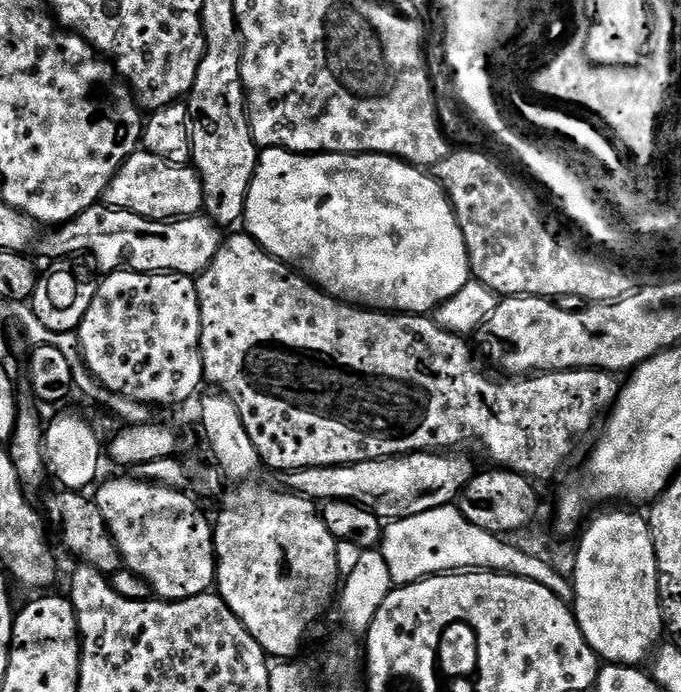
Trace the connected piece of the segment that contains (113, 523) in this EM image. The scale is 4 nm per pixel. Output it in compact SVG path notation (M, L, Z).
M108 480L95 489L94 499L106 526L114 538L124 560L124 567L135 576L140 576L151 584L153 593L162 600L185 600L201 596L216 583L216 541L214 528L204 517L204 512L196 508L187 491L164 488L160 484L150 484L146 480Z

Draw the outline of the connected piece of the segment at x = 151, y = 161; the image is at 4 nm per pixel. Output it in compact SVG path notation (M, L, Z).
M137 150L114 174L110 186L106 186L102 200L107 207L126 210L147 220L183 220L189 216L201 215L204 191L195 168L171 164L154 154Z

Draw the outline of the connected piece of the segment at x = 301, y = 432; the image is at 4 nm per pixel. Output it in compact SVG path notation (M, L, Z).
M247 234L232 236L229 240L227 237L221 243L218 254L214 254L210 266L206 266L206 270L195 277L195 281L200 311L200 353L204 379L209 385L212 383L213 389L231 398L234 406L238 408L238 414L242 416L242 426L246 426L246 434L250 434L250 442L254 442L254 450L258 450L261 461L267 467L269 464L270 467L277 468L277 473L280 474L303 468L382 460L385 456L407 456L410 452L452 450L455 449L452 448L455 444L477 440L488 451L489 458L496 463L493 465L540 482L540 479L548 480L555 472L563 470L564 463L576 452L576 443L595 426L596 419L598 424L620 395L621 381L613 373L599 368L570 368L563 372L525 374L519 378L504 378L499 384L498 381L484 376L483 370L476 365L477 357L474 355L473 345L465 337L442 330L436 325L435 319L424 314L393 314L365 310L357 305L335 300L316 287L312 281L304 279L299 272L274 259L269 252L261 248L256 239Z

